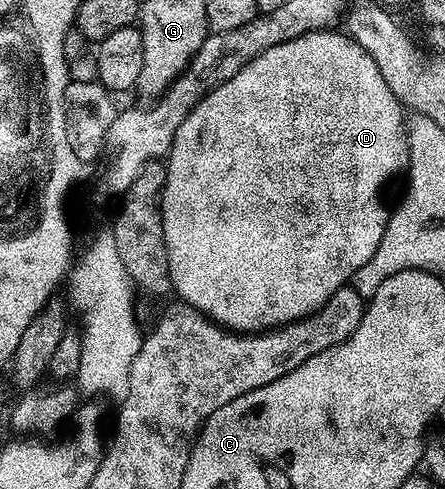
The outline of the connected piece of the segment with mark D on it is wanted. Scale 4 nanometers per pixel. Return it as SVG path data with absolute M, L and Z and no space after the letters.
M309 31L257 54L257 58L237 70L233 78L218 84L200 99L181 122L166 157L167 181L163 184L161 211L163 244L167 248L174 295L179 295L186 307L197 309L214 323L233 332L262 334L319 311L335 291L344 287L355 277L357 270L373 258L385 234L389 208L383 205L379 188L386 186L390 176L398 172L400 175L409 163L409 132L403 129L405 108L386 84L377 70L377 62L371 60L369 53L350 36L335 31Z

